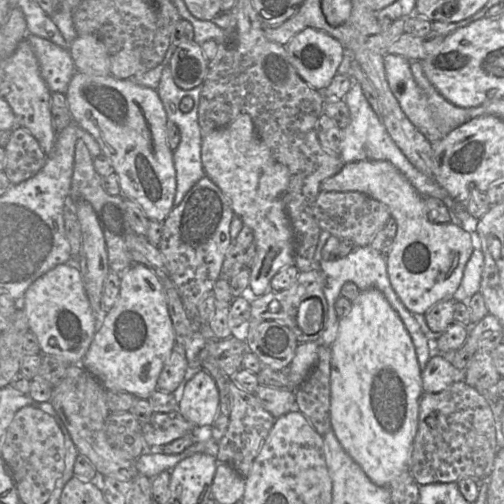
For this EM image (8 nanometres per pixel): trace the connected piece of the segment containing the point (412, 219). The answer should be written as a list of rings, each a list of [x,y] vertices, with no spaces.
[[[362,160],[344,163],[341,170],[321,183],[321,191],[360,192],[385,204],[397,225],[392,249],[386,256],[387,274],[396,295],[412,314],[425,315],[435,304],[452,299],[461,284],[464,268],[474,248],[471,235],[452,222],[433,224],[428,220],[423,197],[413,188],[406,177],[388,161]]]

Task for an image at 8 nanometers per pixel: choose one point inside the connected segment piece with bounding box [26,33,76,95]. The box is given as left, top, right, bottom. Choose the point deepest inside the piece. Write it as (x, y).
(57, 68)

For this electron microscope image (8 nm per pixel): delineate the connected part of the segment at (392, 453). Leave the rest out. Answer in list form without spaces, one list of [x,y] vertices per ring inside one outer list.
[[[371,288],[360,291],[359,295],[351,303],[349,314],[339,319],[338,335],[331,346],[330,424],[344,450],[363,469],[369,479],[377,486],[388,487],[393,479],[409,469],[412,446],[418,430],[420,401],[424,395],[421,379],[422,372],[409,333],[398,314],[379,290]]]

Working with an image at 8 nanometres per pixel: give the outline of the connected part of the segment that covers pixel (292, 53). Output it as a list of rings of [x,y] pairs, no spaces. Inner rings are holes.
[[[313,28],[296,34],[286,50],[297,74],[317,91],[331,83],[345,53],[337,39]]]

